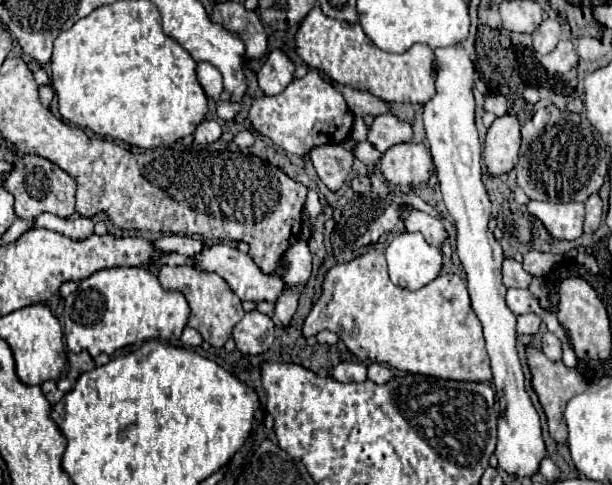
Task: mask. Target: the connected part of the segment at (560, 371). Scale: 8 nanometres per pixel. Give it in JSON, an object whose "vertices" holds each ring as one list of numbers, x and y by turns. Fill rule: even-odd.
{"vertices":[[526,354,526,358,528,358,530,374,532,374,532,388,534,388,538,400,540,400,540,406,546,412,546,418,548,418,550,438,554,442,564,442,566,436,568,436,568,430,566,430,566,424,564,424,564,416,562,416,564,404,572,398,572,390,574,390,574,394,580,394,580,392,584,392,586,384,582,380,582,376,578,372,574,372,572,368,566,368,564,362,552,362,544,354]]}

